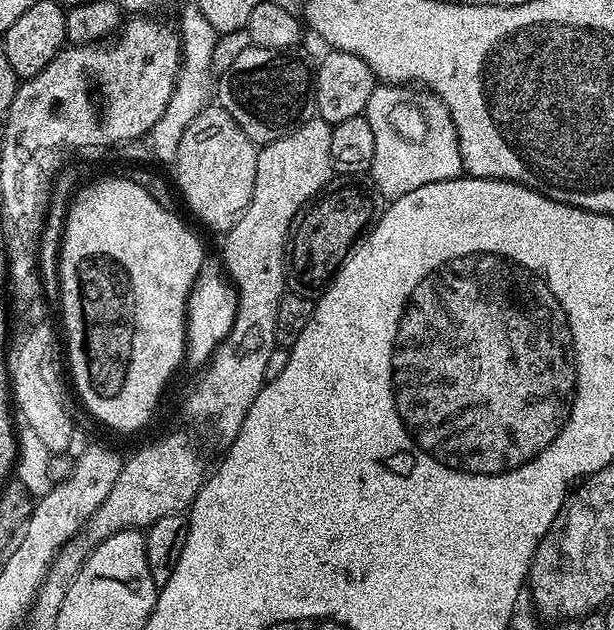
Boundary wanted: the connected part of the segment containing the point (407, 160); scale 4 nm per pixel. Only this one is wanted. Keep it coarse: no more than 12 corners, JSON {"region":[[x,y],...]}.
{"region":[[377,86],[370,180],[384,198],[457,179],[447,108],[412,86]]}

